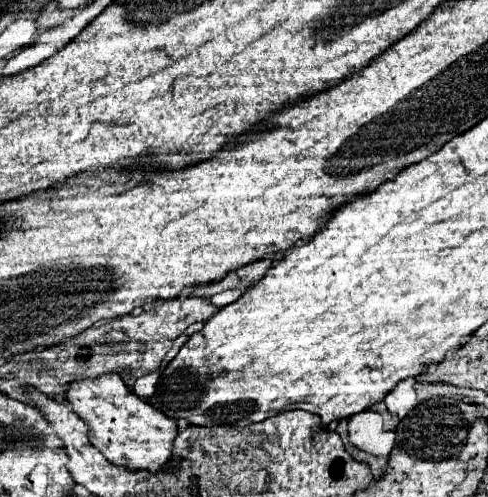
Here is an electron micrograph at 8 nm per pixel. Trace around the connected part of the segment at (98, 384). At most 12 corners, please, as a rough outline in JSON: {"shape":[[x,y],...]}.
{"shape":[[123,378],[71,382],[65,402],[113,464],[159,472],[177,420]]}

